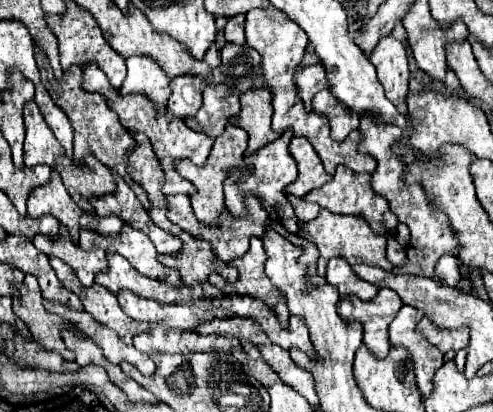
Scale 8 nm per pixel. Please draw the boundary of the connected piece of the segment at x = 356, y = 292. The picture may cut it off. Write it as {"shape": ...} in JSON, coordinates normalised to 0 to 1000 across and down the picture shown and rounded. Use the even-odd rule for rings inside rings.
{"shape":[[[673,626],[665,636],[665,660],[661,660],[661,680],[665,689],[682,694],[690,709],[690,723],[698,718],[726,718],[730,728],[755,728],[767,709],[763,694],[730,680],[710,641],[698,626]]]}

